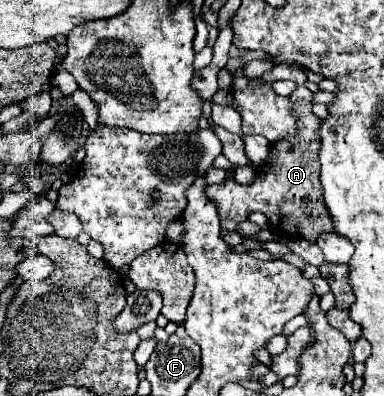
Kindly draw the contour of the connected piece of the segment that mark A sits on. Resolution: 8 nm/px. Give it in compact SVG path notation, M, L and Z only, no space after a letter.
M298 86L290 100L294 104L294 110L298 112L298 136L294 140L280 140L278 144L272 144L268 160L264 162L262 174L256 176L256 180L250 186L243 186L230 180L224 180L222 184L212 184L206 188L210 192L210 200L218 204L218 214L222 228L228 232L234 232L240 222L248 220L250 212L262 212L270 220L270 228L278 234L290 234L290 236L302 236L310 242L316 242L320 234L332 232L334 222L330 218L330 212L324 204L322 186L318 186L320 176L320 118L312 112L314 106L314 94L306 86Z

